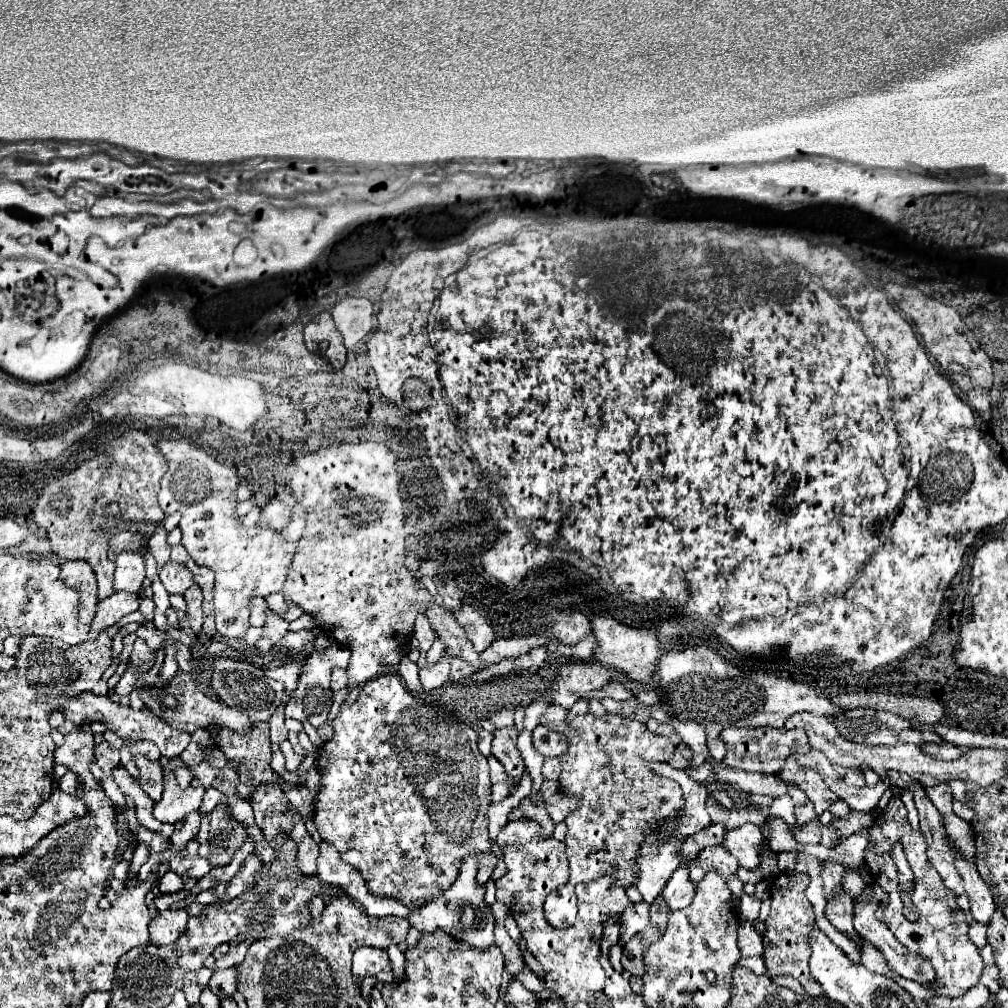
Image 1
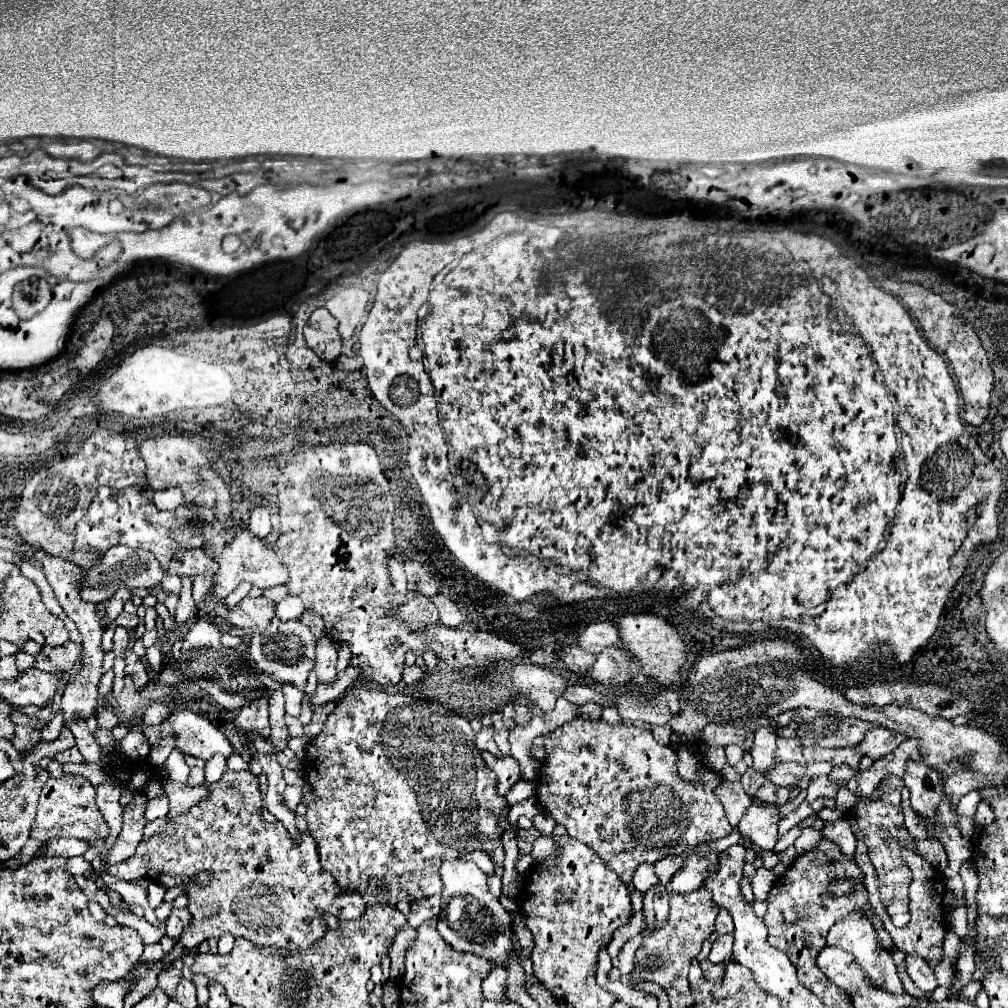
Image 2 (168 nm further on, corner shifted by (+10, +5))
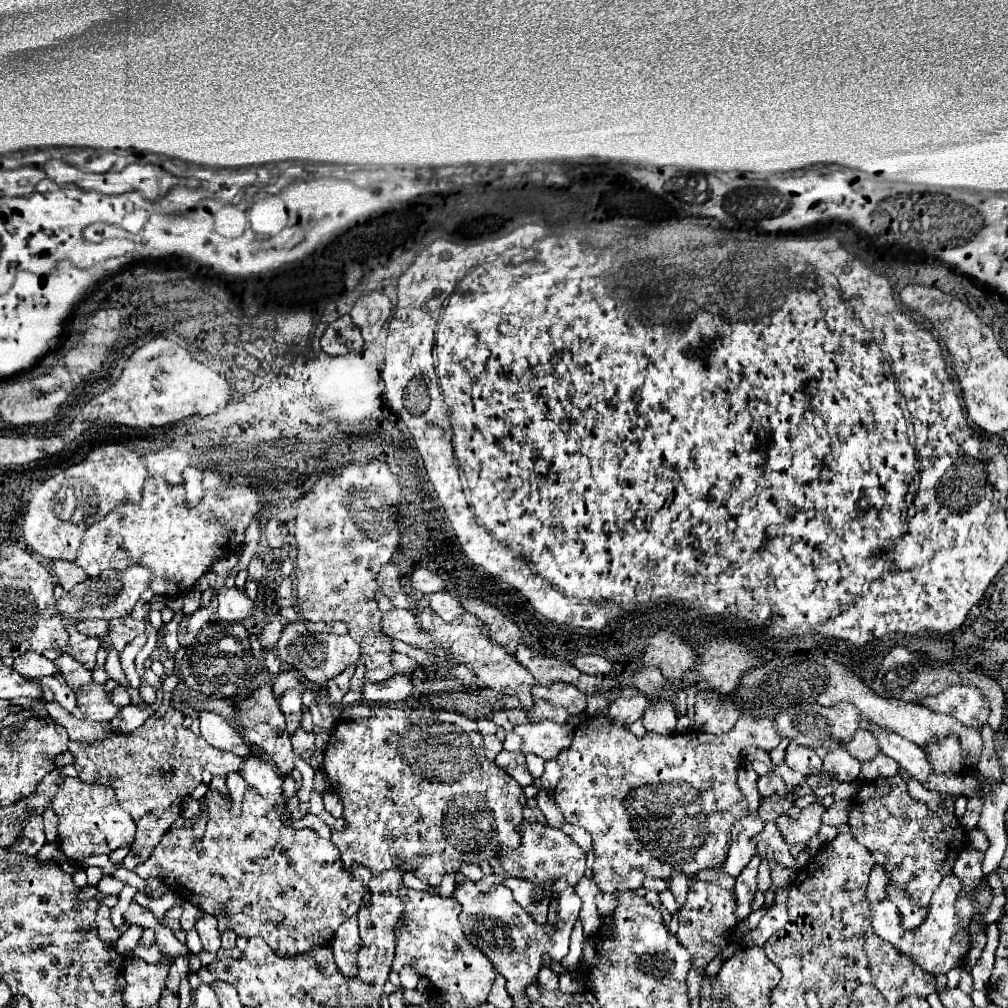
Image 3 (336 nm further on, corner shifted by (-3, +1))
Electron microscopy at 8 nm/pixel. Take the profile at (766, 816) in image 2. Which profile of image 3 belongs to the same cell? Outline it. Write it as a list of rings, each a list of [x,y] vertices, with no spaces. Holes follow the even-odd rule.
[[[816,802],[816,804],[810,804],[810,806],[806,806],[802,812],[800,812],[800,816],[798,816],[798,820],[790,820],[786,814],[784,816],[780,816],[778,820],[776,820],[776,826],[780,828],[780,832],[782,832],[782,838],[786,840],[786,842],[800,842],[800,844],[804,844],[804,846],[808,846],[810,844],[810,838],[820,830],[820,826],[822,826],[822,814],[824,814],[824,806],[820,804],[820,802]]]

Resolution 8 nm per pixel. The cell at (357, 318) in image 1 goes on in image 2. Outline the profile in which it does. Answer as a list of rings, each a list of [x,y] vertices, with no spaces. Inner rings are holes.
[[[343,288],[333,298],[327,300],[325,308],[339,322],[337,330],[343,340],[351,338],[355,328],[365,322],[371,296],[363,288]]]

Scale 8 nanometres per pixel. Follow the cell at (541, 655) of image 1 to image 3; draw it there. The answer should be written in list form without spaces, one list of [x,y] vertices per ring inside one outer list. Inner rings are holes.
[[[580,656],[574,666],[584,674],[610,674],[614,670],[614,662],[602,656]]]

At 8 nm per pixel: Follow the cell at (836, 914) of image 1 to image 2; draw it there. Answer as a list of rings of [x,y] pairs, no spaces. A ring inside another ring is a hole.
[[[853,912],[853,914],[841,918],[839,922],[835,922],[835,926],[827,934],[827,944],[851,952],[857,958],[857,962],[865,968],[865,972],[869,974],[869,978],[873,978],[875,986],[881,986],[881,988],[897,992],[897,994],[903,992],[903,984],[901,984],[901,978],[897,976],[897,968],[895,968],[891,952],[885,950],[885,948],[881,948],[877,944],[877,934],[873,930],[873,924],[867,918],[863,918],[861,914]]]

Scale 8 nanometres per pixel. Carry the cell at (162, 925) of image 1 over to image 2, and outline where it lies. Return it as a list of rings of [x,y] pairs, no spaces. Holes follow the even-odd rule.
[[[173,908],[169,918],[167,918],[167,928],[165,928],[165,934],[171,936],[171,938],[179,938],[181,930],[189,924],[189,910],[187,908]]]

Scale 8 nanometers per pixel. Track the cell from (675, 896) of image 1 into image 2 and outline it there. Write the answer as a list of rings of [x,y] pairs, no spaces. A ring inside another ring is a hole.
[[[703,850],[701,856],[689,858],[689,862],[685,862],[685,866],[681,866],[681,870],[673,874],[669,882],[671,892],[689,894],[697,890],[703,884],[703,880],[715,870],[715,862],[717,862],[717,852],[709,852],[709,850]]]

